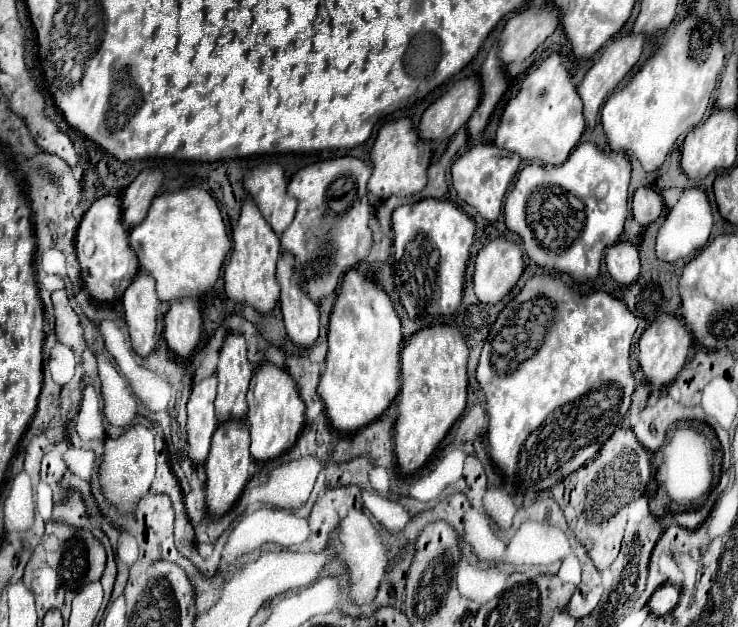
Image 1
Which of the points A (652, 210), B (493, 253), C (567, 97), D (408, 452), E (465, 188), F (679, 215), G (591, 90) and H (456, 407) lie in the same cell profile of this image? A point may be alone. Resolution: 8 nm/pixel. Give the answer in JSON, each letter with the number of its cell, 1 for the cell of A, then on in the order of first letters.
{"A":1,"B":2,"C":3,"D":4,"E":5,"F":6,"G":7,"H":4}

